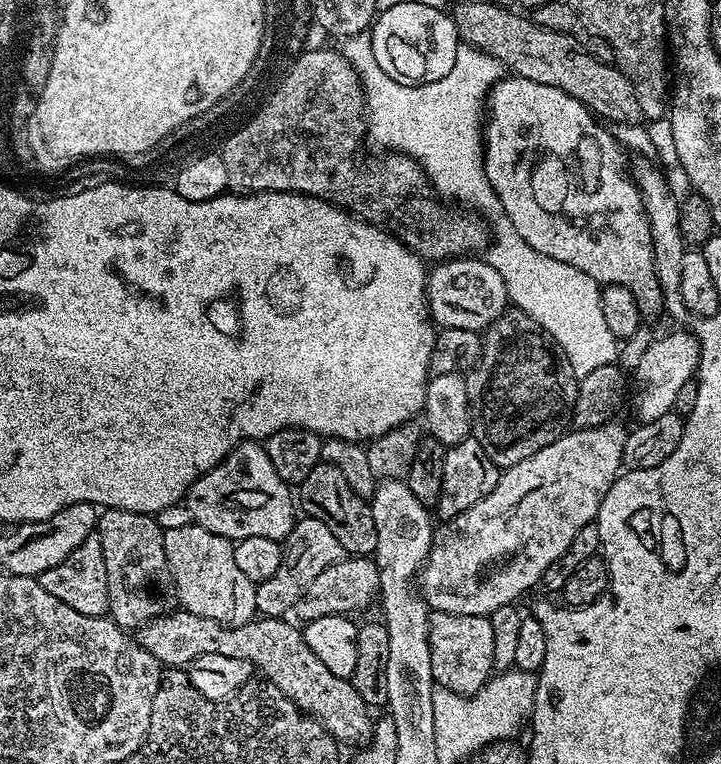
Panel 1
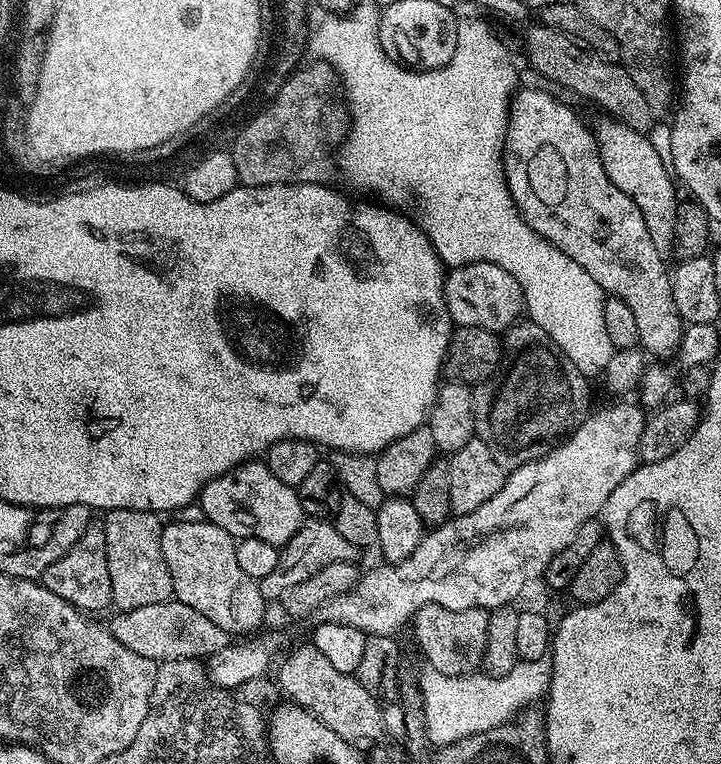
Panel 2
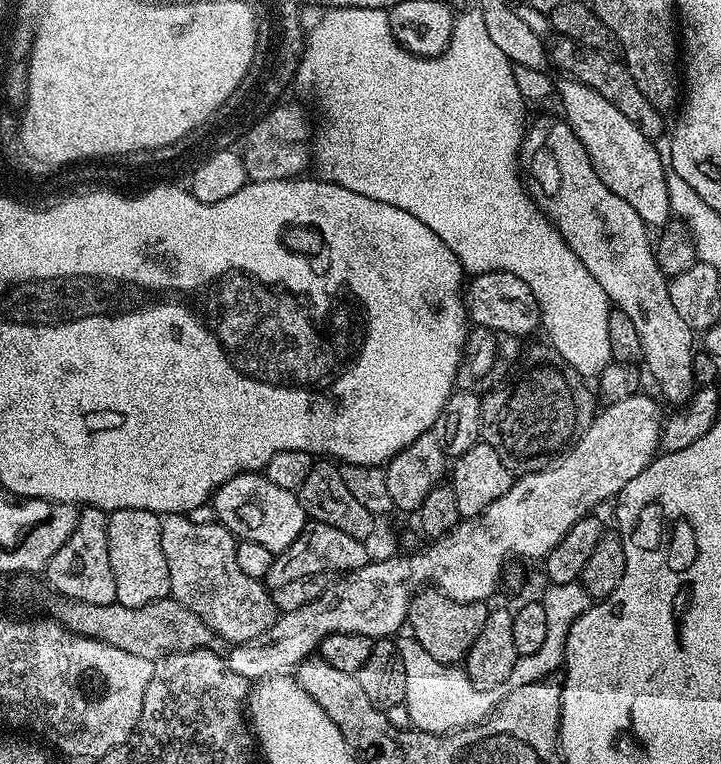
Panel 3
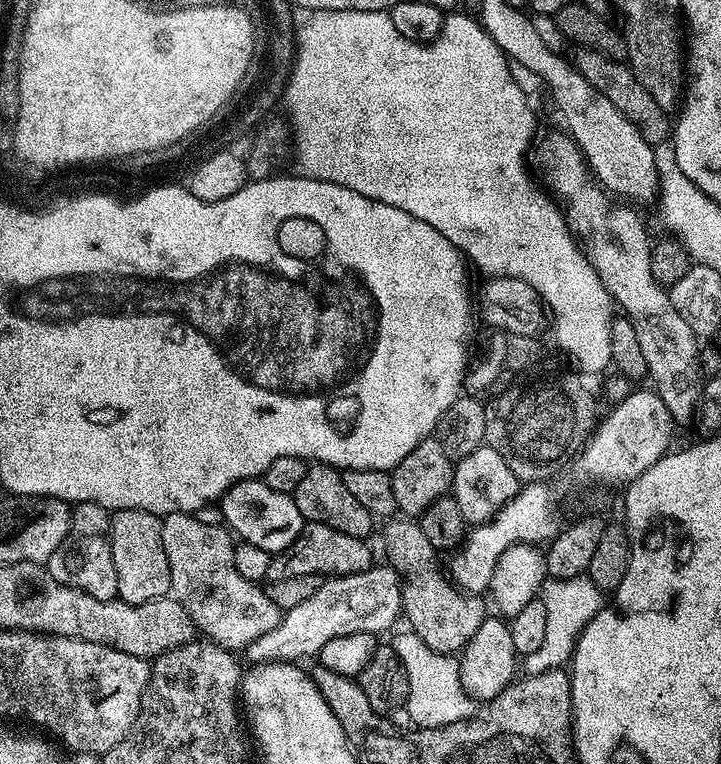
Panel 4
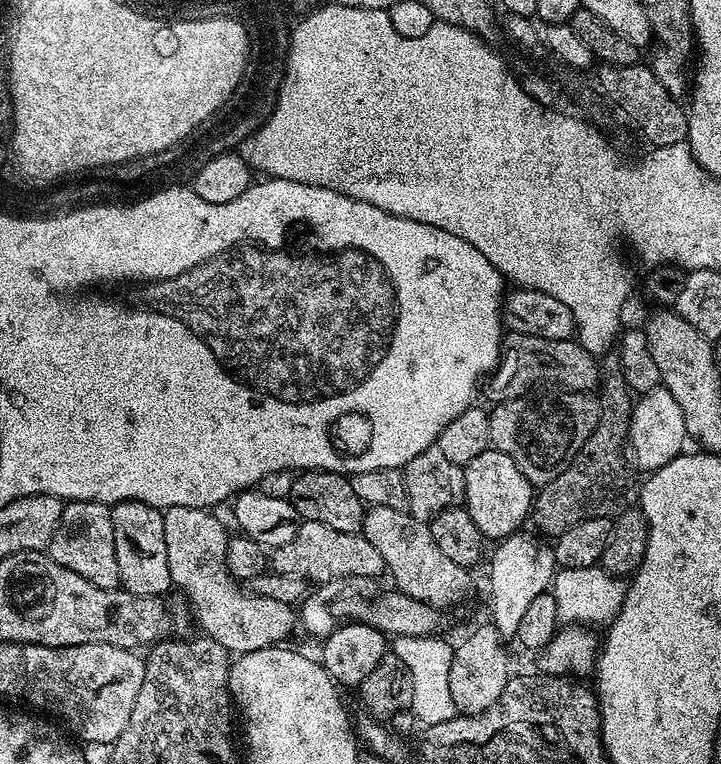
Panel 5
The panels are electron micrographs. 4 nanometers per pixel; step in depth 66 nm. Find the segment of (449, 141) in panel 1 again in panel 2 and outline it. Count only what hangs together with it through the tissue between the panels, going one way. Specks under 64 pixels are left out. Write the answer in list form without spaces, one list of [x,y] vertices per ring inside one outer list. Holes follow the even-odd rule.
[[[362,8],[359,10],[355,9],[351,14],[328,14],[323,17],[325,20],[321,22],[320,25],[313,27],[310,32],[310,52],[313,52],[313,57],[319,58],[323,63],[329,64],[332,69],[335,70],[337,77],[342,81],[342,96],[345,101],[350,105],[350,134],[345,136],[344,142],[342,145],[342,151],[338,156],[338,164],[342,169],[344,168],[344,176],[353,184],[356,188],[361,188],[364,192],[373,192],[376,196],[381,196],[383,203],[385,205],[391,206],[396,210],[408,210],[404,208],[416,208],[416,216],[414,215],[415,223],[421,225],[424,229],[424,233],[428,235],[428,240],[434,246],[434,250],[437,254],[440,255],[441,261],[445,265],[451,266],[452,268],[462,267],[464,264],[468,263],[493,263],[495,266],[500,266],[503,270],[506,270],[507,273],[511,275],[518,282],[521,287],[521,294],[524,296],[523,307],[526,309],[527,315],[530,317],[531,323],[537,324],[543,335],[548,336],[552,339],[552,343],[559,346],[561,352],[564,353],[566,358],[570,358],[570,362],[574,362],[574,366],[580,372],[585,374],[596,374],[603,373],[604,368],[607,366],[607,363],[610,362],[611,356],[613,354],[612,343],[610,338],[606,335],[606,322],[602,322],[602,306],[606,299],[606,293],[598,286],[598,282],[594,282],[594,278],[590,278],[586,274],[586,270],[582,270],[582,266],[578,266],[578,262],[574,262],[574,258],[566,258],[566,254],[562,254],[562,250],[558,250],[550,242],[546,242],[541,238],[534,229],[531,228],[528,224],[525,224],[520,219],[520,212],[516,209],[512,202],[512,195],[509,194],[506,190],[506,185],[504,183],[504,129],[506,127],[506,113],[509,108],[512,106],[512,97],[514,95],[514,87],[512,88],[512,60],[508,56],[504,56],[504,52],[500,48],[496,48],[496,36],[492,32],[488,32],[487,28],[482,24],[464,24],[464,22],[457,23],[456,25],[456,56],[450,58],[448,64],[441,66],[439,70],[402,70],[399,63],[393,62],[389,56],[384,54],[382,50],[382,42],[378,38],[378,12],[377,9],[372,8]]]

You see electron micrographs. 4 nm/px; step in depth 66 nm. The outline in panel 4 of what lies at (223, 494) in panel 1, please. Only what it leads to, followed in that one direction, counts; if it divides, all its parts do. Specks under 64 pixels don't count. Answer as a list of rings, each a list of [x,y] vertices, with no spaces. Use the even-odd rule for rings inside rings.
[[[263,478],[238,482],[220,497],[218,503],[224,515],[224,524],[243,543],[262,546],[262,550],[273,554],[286,551],[306,523],[295,499],[286,494],[278,494],[278,490],[270,490]]]

